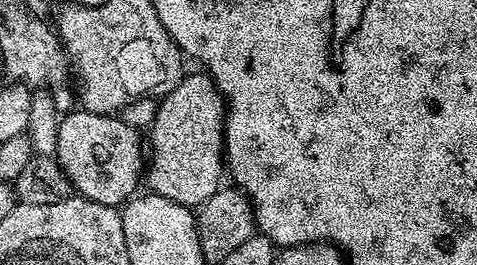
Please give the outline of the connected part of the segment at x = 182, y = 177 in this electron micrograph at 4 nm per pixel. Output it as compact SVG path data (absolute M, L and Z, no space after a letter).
M186 73L181 83L156 103L154 120L147 130L147 146L151 153L147 158L143 182L152 193L182 208L200 208L207 199L215 196L217 190L222 189L225 99L208 74Z

